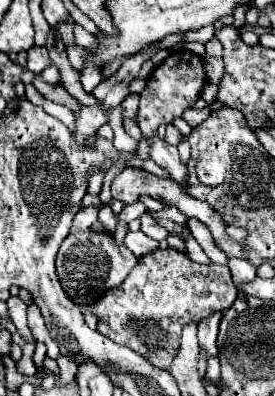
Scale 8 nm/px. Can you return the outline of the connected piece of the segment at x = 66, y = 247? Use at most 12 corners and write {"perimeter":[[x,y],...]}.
{"perimeter":[[72,231],[56,273],[76,305],[118,287],[138,257],[110,233]]}

